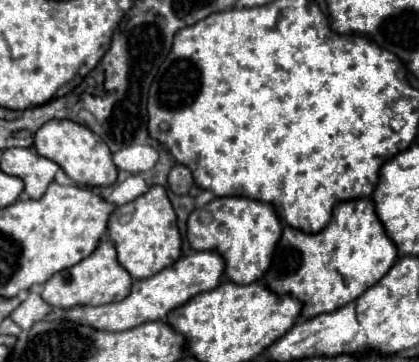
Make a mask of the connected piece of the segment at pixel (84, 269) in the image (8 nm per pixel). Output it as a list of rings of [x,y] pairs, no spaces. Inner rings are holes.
[[[104,238],[100,246],[82,262],[66,268],[44,282],[42,298],[54,308],[76,308],[76,304],[108,304],[112,300],[124,300],[128,296],[128,288],[132,288],[130,274],[120,266],[116,258],[116,248],[110,238]]]

